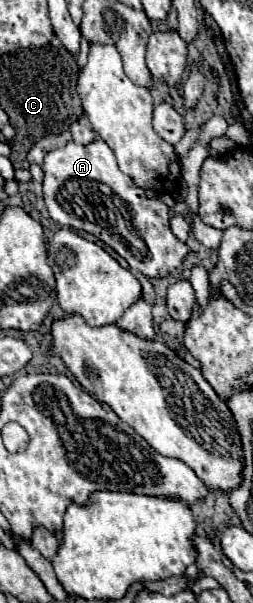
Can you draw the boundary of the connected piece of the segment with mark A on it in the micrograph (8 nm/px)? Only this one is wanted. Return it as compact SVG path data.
M93 140L87 146L69 142L65 148L49 152L41 168L45 172L43 194L51 220L65 228L85 230L93 234L95 238L111 246L121 258L125 258L129 268L139 270L149 278L165 278L181 264L181 260L189 252L187 244L179 242L169 228L169 208L161 200L149 200L143 188L139 188L127 174L119 170L113 150L103 140Z

